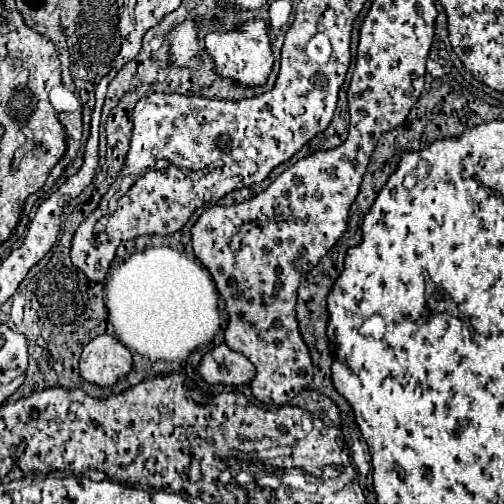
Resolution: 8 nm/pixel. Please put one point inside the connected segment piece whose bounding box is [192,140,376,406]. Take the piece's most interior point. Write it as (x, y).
(256, 251)

